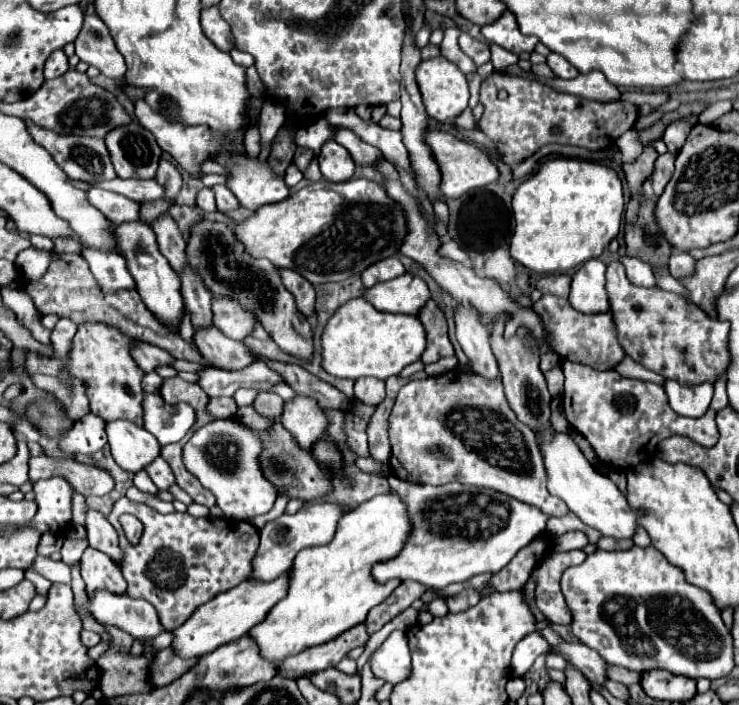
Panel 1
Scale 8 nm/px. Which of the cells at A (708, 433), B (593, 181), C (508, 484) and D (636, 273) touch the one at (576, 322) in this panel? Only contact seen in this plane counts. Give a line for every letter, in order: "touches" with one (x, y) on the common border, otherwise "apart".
A: touches (587, 365)
B: apart
C: apart
D: apart

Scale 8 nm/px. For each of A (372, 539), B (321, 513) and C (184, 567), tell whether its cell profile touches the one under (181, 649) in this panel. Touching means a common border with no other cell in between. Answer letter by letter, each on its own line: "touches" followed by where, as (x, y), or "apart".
A: touches (272, 605)
B: touches (267, 580)
C: touches (206, 602)

